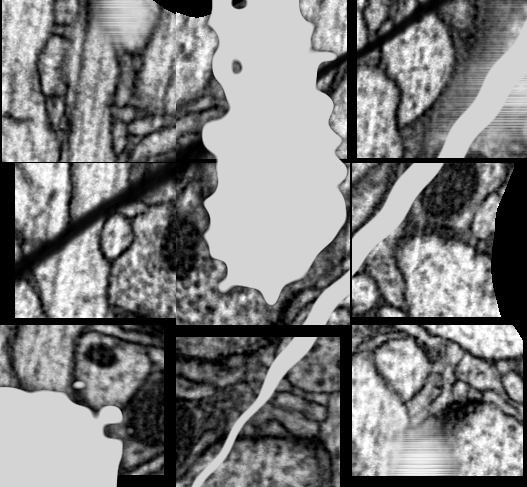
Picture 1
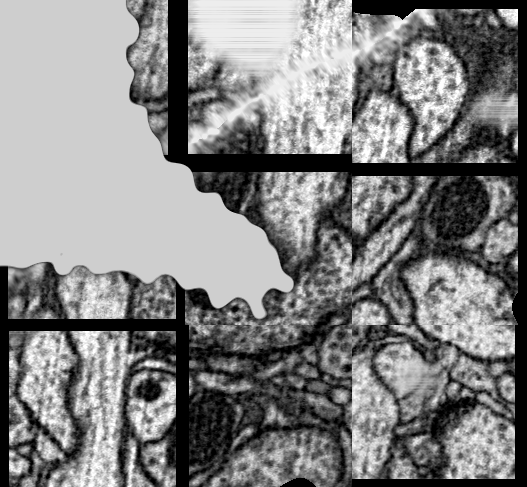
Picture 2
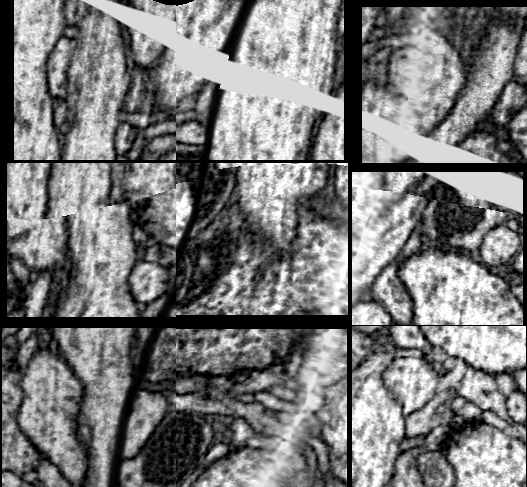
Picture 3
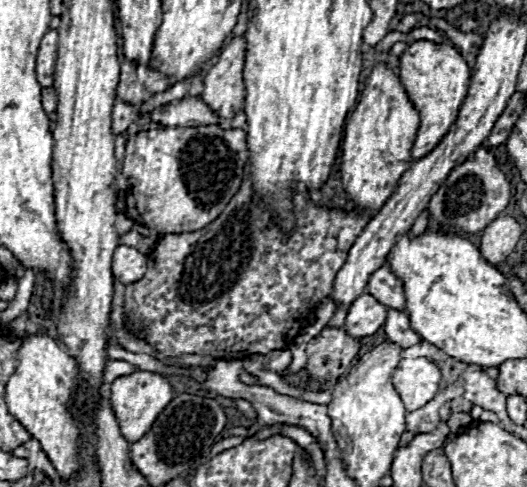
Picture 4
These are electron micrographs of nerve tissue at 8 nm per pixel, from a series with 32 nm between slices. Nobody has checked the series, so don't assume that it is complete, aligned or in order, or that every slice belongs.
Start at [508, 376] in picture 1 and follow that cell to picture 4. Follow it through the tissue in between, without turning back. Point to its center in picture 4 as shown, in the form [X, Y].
[517, 407]

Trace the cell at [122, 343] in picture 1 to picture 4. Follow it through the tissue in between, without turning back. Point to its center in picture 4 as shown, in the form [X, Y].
[137, 400]

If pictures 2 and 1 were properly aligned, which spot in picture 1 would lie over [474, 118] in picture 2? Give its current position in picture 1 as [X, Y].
[461, 87]

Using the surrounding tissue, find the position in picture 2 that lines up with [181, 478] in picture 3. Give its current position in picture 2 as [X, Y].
[212, 457]

